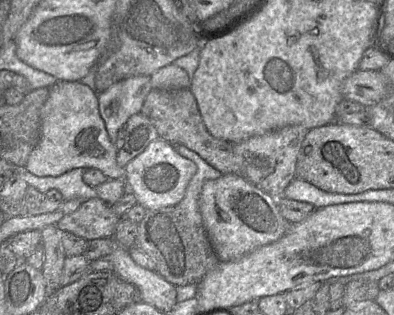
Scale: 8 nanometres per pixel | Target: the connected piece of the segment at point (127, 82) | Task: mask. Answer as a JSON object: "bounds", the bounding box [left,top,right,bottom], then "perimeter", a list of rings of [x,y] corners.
{"bounds":[98,75,152,144],"perimeter":[[[139,75],[124,78],[98,93],[99,113],[113,144],[127,120],[140,112],[152,89],[150,76]]]}

